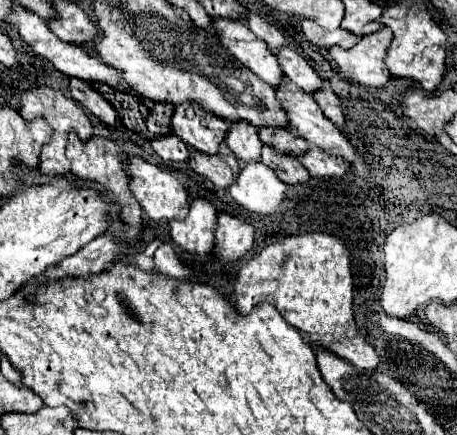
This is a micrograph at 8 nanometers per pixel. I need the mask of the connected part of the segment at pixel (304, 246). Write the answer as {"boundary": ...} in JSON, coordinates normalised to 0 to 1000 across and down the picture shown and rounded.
{"boundary":[[[672,533],[672,538],[628,543],[602,561],[589,561],[584,570],[571,575],[571,584],[558,584],[549,598],[540,598],[519,630],[514,703],[527,722],[545,722],[549,708],[571,694],[593,694],[637,749],[672,763],[681,791],[702,791],[720,800],[724,809],[755,823],[772,841],[794,851],[821,851],[834,837],[834,818],[799,782],[799,772],[786,768],[786,754],[772,731],[768,598],[764,598],[764,575],[746,547],[720,533]]]}

